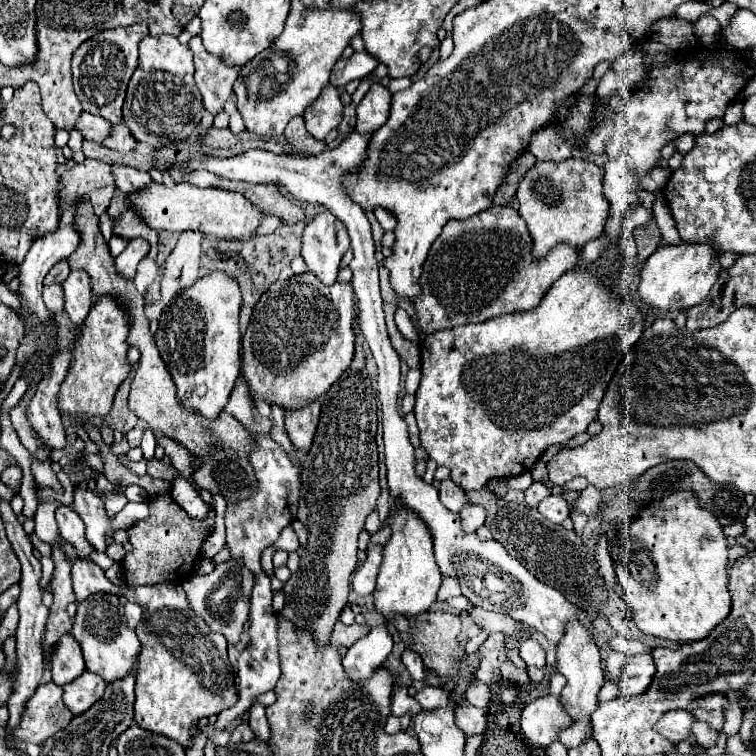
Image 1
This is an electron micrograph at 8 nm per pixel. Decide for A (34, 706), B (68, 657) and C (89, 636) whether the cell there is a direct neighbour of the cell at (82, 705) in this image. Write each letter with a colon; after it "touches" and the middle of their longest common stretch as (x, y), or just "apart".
A: touches (64, 702)
B: touches (74, 679)
C: touches (97, 674)

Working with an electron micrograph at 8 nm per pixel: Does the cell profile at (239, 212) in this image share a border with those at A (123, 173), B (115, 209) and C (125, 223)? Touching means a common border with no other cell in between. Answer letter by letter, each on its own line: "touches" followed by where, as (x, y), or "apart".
A: touches (141, 190)
B: touches (129, 201)
C: touches (145, 220)

